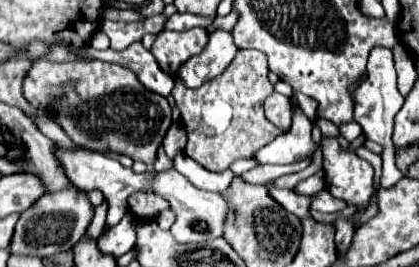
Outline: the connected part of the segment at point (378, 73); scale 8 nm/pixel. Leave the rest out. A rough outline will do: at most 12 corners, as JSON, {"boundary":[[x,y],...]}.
{"boundary":[[369,53],[367,81],[353,93],[353,117],[367,139],[383,145],[381,187],[403,173],[391,145],[403,105],[393,53]]}

